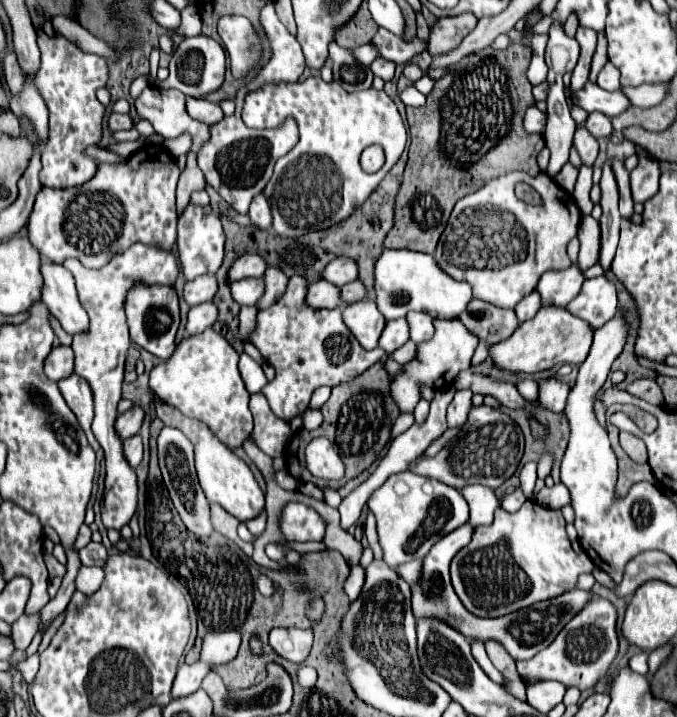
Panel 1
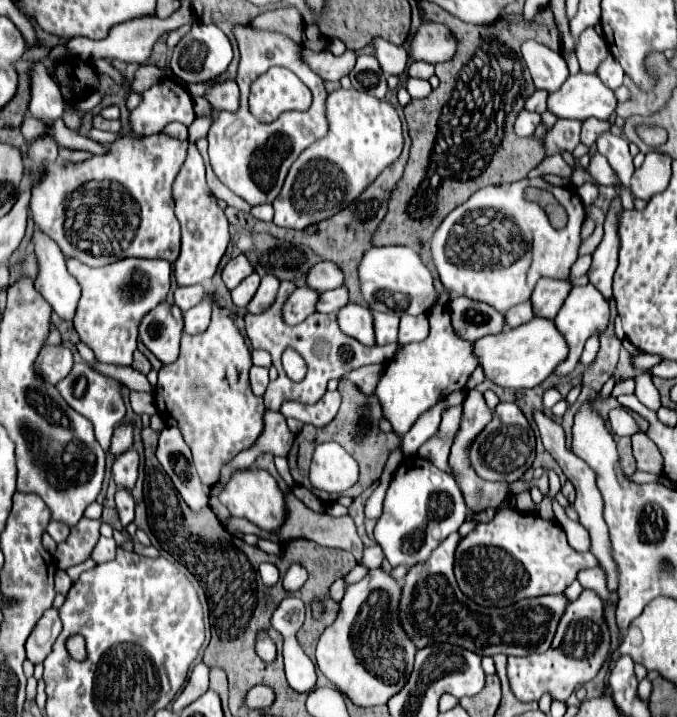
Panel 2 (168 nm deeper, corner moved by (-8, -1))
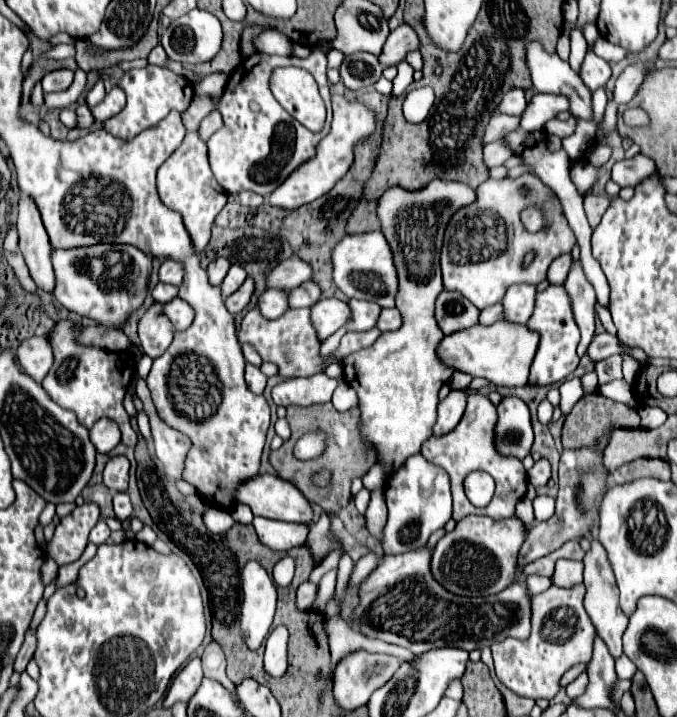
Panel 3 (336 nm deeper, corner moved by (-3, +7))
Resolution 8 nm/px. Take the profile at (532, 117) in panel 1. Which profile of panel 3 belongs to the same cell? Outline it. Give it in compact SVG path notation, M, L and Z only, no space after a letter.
M493 113L487 129L485 129L485 143L491 143L495 139L501 139L505 137L507 133L515 131L515 127L519 127L519 119L521 117L515 117L515 115L505 115L505 113Z

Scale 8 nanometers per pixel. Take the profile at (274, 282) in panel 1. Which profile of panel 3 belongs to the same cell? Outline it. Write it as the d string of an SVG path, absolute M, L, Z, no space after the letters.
M247 277L245 283L243 283L231 297L227 297L225 307L229 309L229 313L235 315L235 313L243 311L243 309L249 305L249 301L251 301L253 291L255 291L255 281L253 281L253 277Z

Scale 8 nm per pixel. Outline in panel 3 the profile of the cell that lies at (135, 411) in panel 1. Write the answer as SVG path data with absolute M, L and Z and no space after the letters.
M111 419L97 421L91 427L89 433L91 433L91 443L95 445L95 449L99 453L109 453L109 451L113 451L121 443L119 425L115 421L111 421Z

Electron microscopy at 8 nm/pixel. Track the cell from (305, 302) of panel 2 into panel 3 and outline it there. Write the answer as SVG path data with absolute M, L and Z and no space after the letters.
M267 289L259 297L259 309L267 319L279 319L285 311L289 311L289 291L283 289Z

